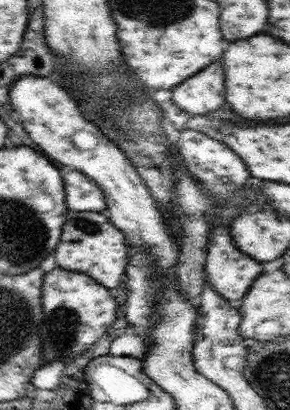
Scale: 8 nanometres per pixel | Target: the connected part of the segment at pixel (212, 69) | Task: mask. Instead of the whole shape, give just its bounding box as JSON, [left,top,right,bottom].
[172,60,226,116]

